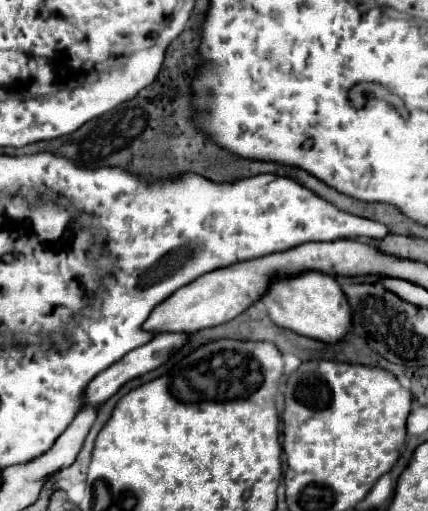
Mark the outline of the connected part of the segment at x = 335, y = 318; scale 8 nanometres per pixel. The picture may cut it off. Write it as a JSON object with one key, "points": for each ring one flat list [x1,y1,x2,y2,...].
{"points":[[303,272,303,276,287,278,287,280,275,280,271,284,269,292,261,300,267,306,269,318,295,334,335,344,345,340,345,336,351,332,351,306,343,290,339,288,337,280,323,272]]}

